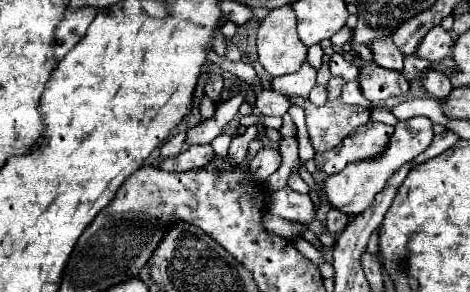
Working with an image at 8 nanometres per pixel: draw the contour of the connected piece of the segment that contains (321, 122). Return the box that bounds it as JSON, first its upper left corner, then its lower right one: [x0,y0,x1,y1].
[287,95,371,153]

